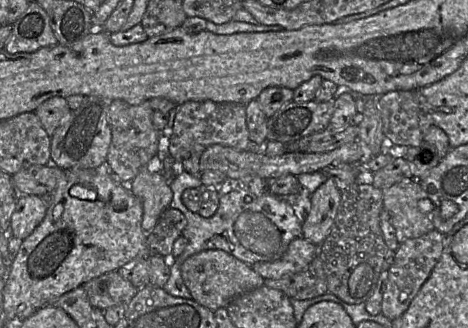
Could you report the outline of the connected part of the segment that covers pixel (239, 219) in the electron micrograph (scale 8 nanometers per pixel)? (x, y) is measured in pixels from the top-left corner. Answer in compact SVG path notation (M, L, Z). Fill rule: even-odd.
M179 170L169 179L169 185L173 193L169 208L177 209L185 216L186 227L181 236L187 239L182 254L168 259L170 275L162 289L173 297L191 299L191 294L181 277L181 265L192 255L206 250L221 250L251 267L257 262L279 260L290 242L302 235L302 214L299 213L296 204L291 204L287 198L268 192L256 197L247 191L234 188L220 195L215 214L204 218L198 213L189 211L181 200L181 195L186 189L199 189L202 186L198 175Z

